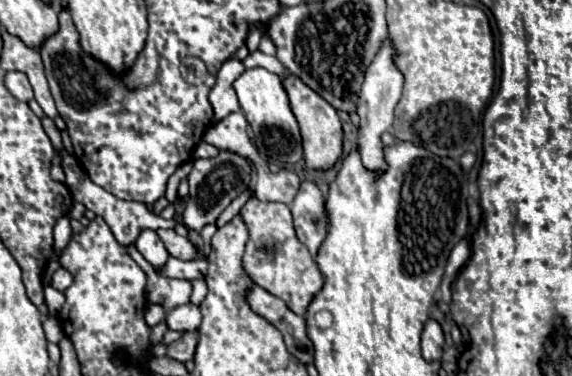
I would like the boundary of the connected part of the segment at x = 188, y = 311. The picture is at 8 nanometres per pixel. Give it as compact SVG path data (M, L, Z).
M187 303L187 305L179 305L173 311L167 313L165 317L165 325L171 331L197 331L201 325L201 311L197 305Z

